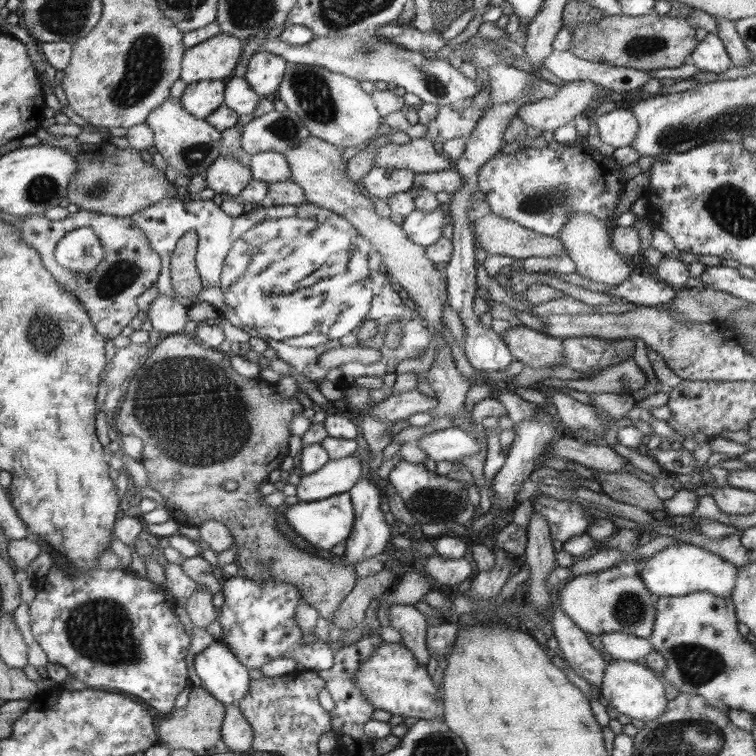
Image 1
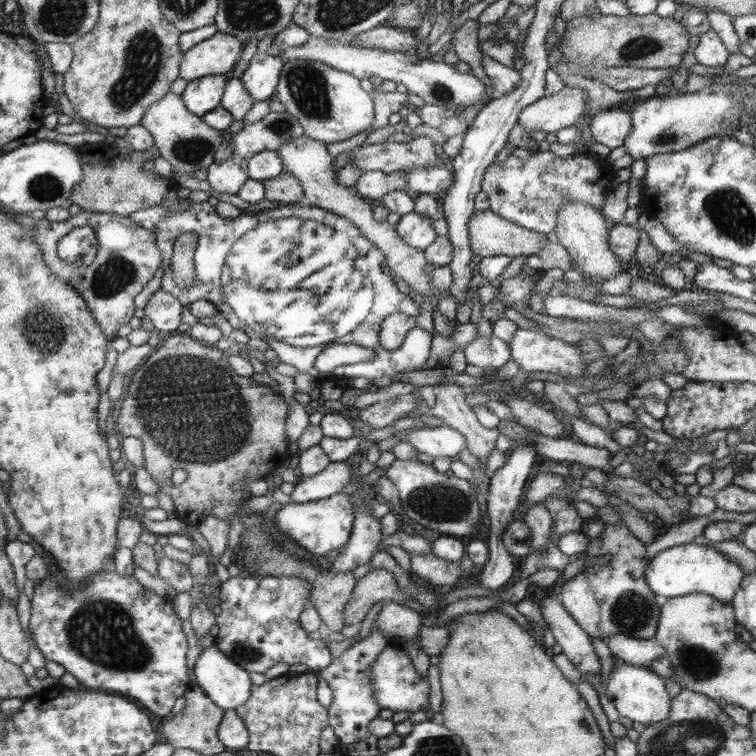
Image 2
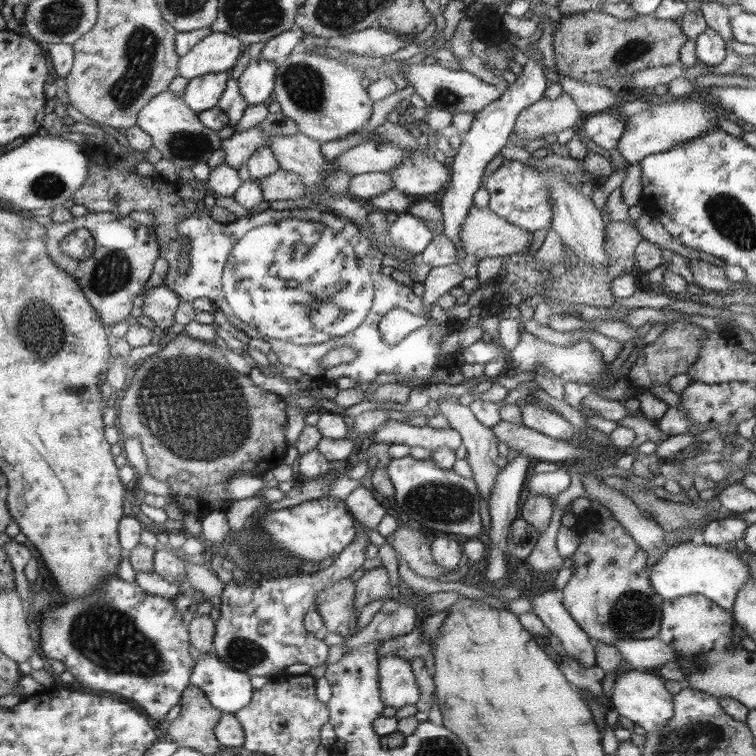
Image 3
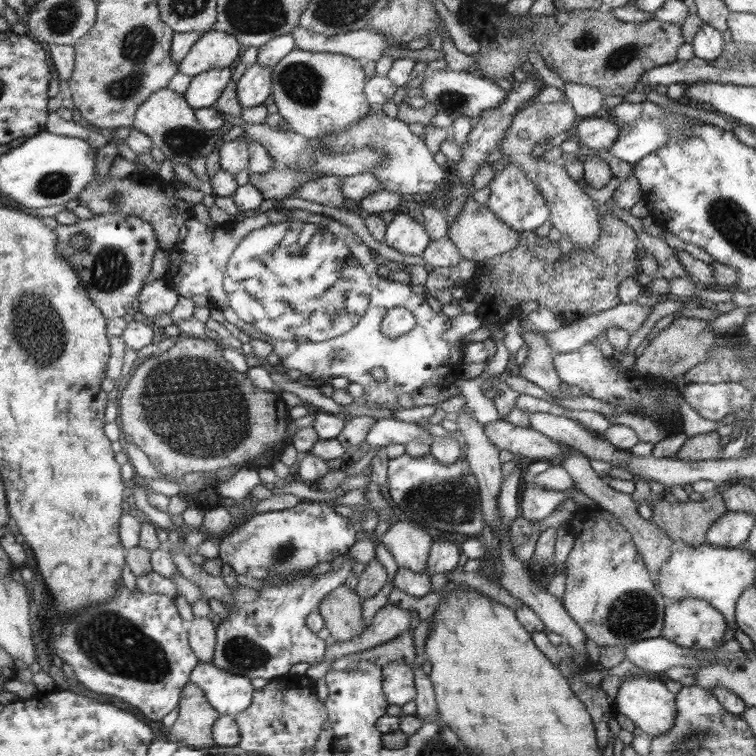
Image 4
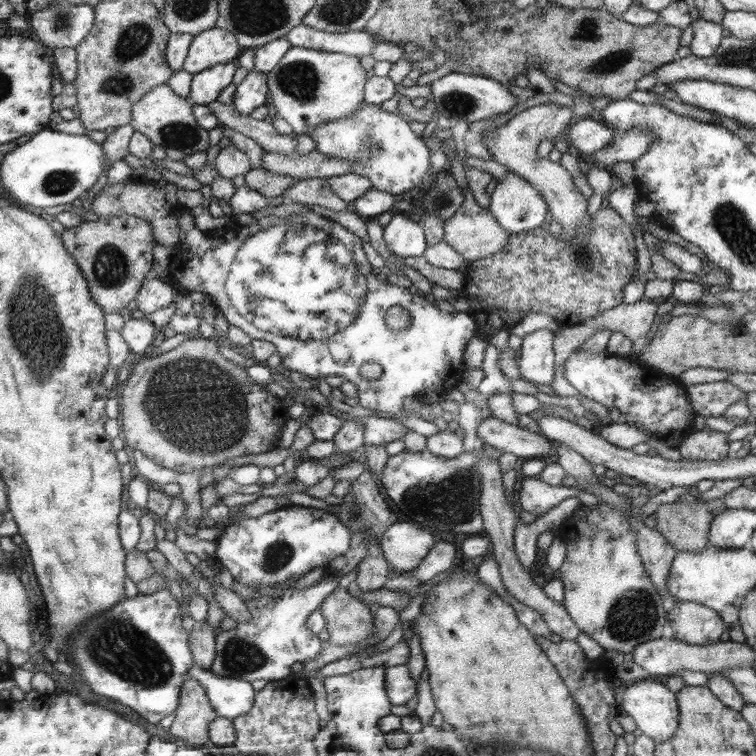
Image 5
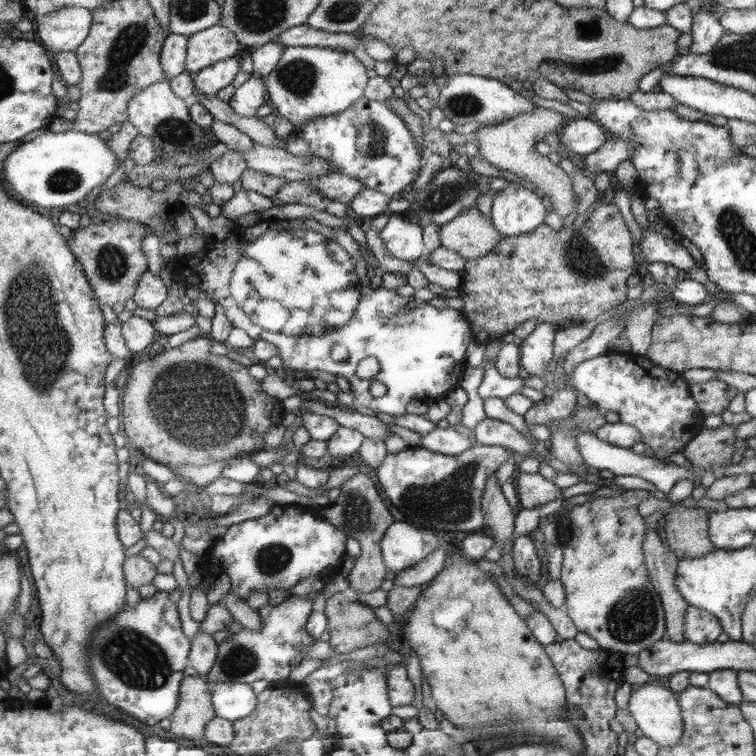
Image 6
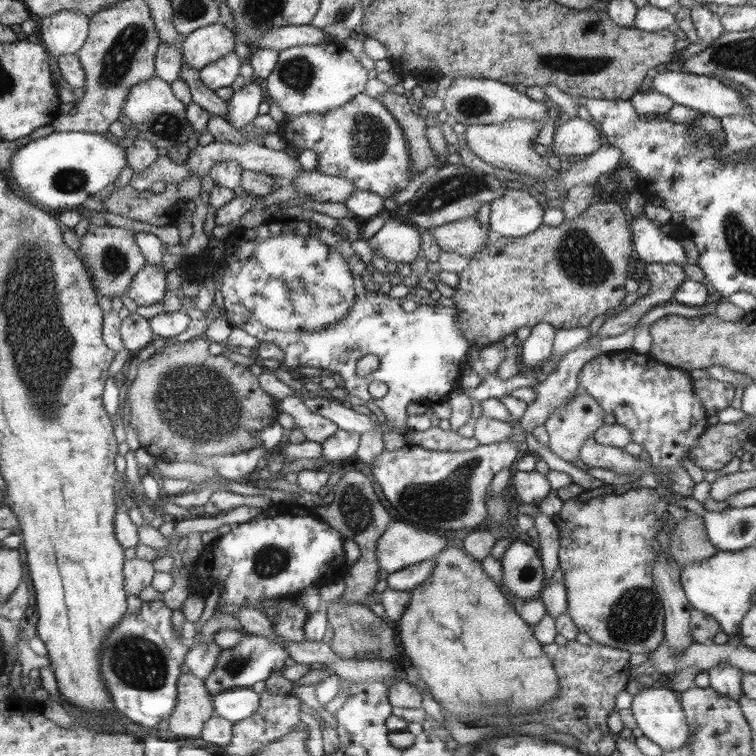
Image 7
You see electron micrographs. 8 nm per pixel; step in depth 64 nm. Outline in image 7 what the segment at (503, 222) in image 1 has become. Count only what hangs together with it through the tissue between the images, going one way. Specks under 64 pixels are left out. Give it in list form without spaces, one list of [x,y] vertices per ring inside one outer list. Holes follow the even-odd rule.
[[[473,216],[472,218],[465,218],[464,220],[459,220],[458,222],[437,226],[431,231],[431,235],[434,237],[434,242],[439,244],[442,251],[454,252],[470,258],[483,250],[486,246],[485,242],[487,237],[492,239],[495,237],[492,230],[489,229],[488,235],[486,235],[487,230],[484,227],[481,227],[476,216]]]

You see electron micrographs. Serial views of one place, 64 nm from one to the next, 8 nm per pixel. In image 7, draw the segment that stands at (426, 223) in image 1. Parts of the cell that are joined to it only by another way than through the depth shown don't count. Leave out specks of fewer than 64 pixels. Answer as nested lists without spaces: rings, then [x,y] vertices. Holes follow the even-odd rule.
[[[386,215],[384,226],[368,242],[371,250],[381,254],[388,262],[411,263],[418,258],[422,247],[419,232],[418,227],[405,224],[393,215]]]

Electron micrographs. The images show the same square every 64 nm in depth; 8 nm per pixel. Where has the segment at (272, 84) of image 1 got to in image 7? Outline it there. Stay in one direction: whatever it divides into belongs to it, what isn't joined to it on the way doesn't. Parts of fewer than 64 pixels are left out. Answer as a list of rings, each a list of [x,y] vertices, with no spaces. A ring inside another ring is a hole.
[[[259,80],[247,81],[240,90],[234,91],[228,100],[225,119],[236,129],[244,132],[245,126],[258,116],[260,103],[267,100],[264,85]]]

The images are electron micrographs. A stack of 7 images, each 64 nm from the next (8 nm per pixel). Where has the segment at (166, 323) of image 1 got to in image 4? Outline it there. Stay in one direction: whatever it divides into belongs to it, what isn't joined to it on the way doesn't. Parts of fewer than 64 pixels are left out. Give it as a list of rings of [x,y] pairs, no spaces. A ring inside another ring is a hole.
[[[154,279],[143,286],[139,293],[140,307],[137,310],[150,318],[150,321],[162,313],[170,312],[178,303],[180,296],[166,280]]]

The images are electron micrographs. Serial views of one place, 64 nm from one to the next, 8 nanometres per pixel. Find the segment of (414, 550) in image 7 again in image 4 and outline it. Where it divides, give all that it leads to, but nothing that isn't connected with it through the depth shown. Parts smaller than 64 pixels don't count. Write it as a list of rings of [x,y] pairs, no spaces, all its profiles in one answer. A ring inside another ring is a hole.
[[[398,521],[382,534],[381,542],[390,551],[399,568],[429,574],[426,564],[433,540],[419,525]]]

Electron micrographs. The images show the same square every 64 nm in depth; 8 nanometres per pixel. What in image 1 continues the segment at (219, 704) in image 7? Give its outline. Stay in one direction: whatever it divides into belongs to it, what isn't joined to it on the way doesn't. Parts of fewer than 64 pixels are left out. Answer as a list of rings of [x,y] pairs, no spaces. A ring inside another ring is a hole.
[[[220,639],[196,654],[192,667],[201,679],[201,686],[226,707],[248,694],[249,668]]]

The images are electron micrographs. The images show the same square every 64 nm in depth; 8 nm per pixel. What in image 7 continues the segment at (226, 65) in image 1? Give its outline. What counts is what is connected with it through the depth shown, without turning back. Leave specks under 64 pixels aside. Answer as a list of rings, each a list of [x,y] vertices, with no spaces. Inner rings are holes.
[[[222,22],[204,26],[185,36],[182,42],[185,62],[196,70],[204,70],[206,66],[234,53],[235,50],[234,34]]]

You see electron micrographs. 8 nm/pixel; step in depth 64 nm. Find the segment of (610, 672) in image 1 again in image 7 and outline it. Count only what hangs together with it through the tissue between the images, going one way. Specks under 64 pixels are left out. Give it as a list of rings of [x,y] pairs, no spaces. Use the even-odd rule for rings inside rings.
[[[643,686],[638,695],[633,697],[631,705],[636,724],[642,730],[643,735],[658,744],[666,752],[672,752],[680,748],[684,749],[692,737],[689,720],[679,695],[680,693],[668,686]]]

